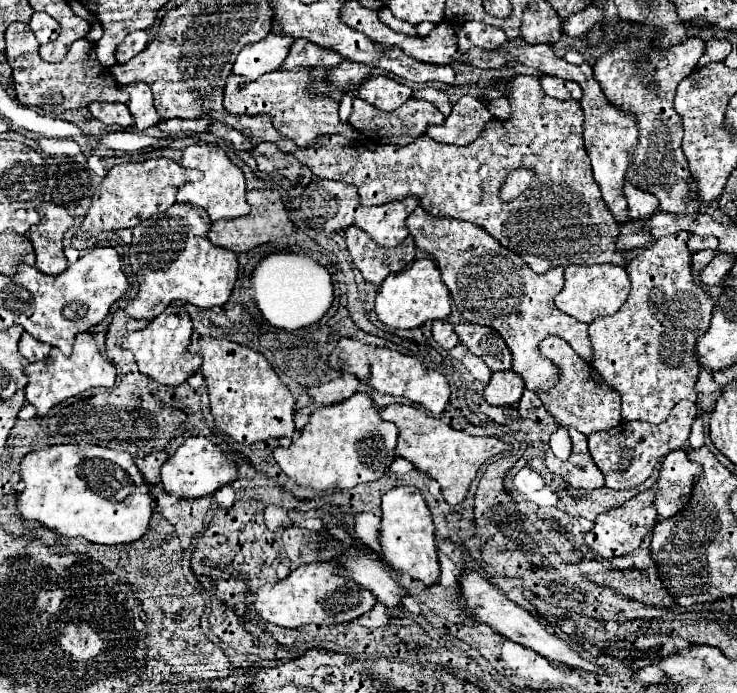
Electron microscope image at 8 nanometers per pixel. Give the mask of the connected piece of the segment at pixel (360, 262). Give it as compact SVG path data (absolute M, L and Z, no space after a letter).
M349 227L345 233L347 249L355 267L373 285L381 285L389 273L403 271L415 259L413 235L407 235L401 245L387 249L377 245L365 231L357 227Z

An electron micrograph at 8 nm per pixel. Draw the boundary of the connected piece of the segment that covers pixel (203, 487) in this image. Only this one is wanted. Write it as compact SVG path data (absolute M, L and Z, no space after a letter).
M193 437L187 439L177 453L167 459L161 467L161 481L167 493L175 493L187 499L197 499L215 493L223 485L229 485L237 479L237 465L209 439L205 437Z

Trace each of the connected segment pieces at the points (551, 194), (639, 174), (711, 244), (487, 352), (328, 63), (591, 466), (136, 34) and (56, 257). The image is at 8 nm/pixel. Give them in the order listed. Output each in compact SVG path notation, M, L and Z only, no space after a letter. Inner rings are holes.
M515 75L509 83L501 83L499 89L505 91L505 97L507 97L509 103L511 103L511 115L509 115L505 121L499 121L499 125L495 125L495 119L493 119L493 123L489 123L481 135L479 135L469 147L457 147L457 145L437 143L437 141L433 141L433 139L427 137L427 135L421 135L415 143L411 143L411 145L407 145L407 147L379 145L377 151L369 151L369 149L365 149L365 145L361 145L361 143L357 143L357 141L353 141L353 139L347 139L347 137L343 137L343 135L321 135L321 137L317 137L317 141L313 141L311 145L307 145L307 147L297 147L291 139L283 137L283 135L273 127L273 123L271 123L271 119L269 119L267 115L249 117L249 115L233 115L228 112L217 113L217 111L209 111L209 117L211 117L211 119L222 119L225 123L231 125L239 132L249 135L251 141L257 141L257 143L261 143L261 141L271 141L271 143L277 143L277 145L279 145L281 149L285 149L287 153L295 153L295 157L297 157L303 165L307 165L307 167L313 171L313 175L317 175L319 179L333 179L333 181L341 181L341 183L345 183L345 185L355 185L357 191L359 191L359 201L361 201L361 205L371 207L371 205L383 205L383 203L407 199L407 197L419 197L419 199L423 201L425 213L429 213L429 215L433 215L433 217L453 217L453 219L461 219L461 221L471 221L473 225L479 225L481 229L485 229L485 231L487 231L493 239L497 239L503 247L507 247L509 251L513 251L513 253L517 253L519 257L523 257L525 263L527 263L535 273L545 273L547 269L557 267L557 265L567 267L567 265L611 263L611 265L621 265L621 267L625 267L625 265L627 265L627 255L625 255L625 251L617 249L617 237L619 237L619 233L621 233L621 231L619 231L619 225L613 221L609 209L605 209L605 203L603 203L603 199L601 199L601 191L597 189L597 183L593 181L593 171L591 171L589 155L585 153L585 147L583 147L583 113L581 113L579 101L577 101L577 103L575 103L575 101L553 101L553 97L549 97L549 95L543 91L539 79L537 79L537 77L531 77L531 75ZM521 167L523 167L523 169L533 169L535 181L529 185L529 191L525 191L525 193L519 195L517 199L505 203L505 201L499 197L499 185L501 185L501 181L505 179L505 175L507 175L509 171L521 169Z
M623 39L615 43L613 51L595 63L595 79L599 81L609 103L621 111L635 115L639 127L639 145L633 149L631 163L625 171L625 181L637 189L653 193L661 201L661 211L677 215L697 215L699 205L689 193L689 167L681 151L681 117L673 109L673 97L677 85L695 69L705 43L701 39L689 39L683 45L657 53L651 39Z
M691 235L687 239L687 247L691 253L697 253L701 249L717 249L717 239L715 237L699 237L699 235Z
M455 325L455 333L459 335L461 343L481 357L485 365L491 371L505 371L511 369L511 353L501 335L497 335L493 329L483 327L483 325Z
M295 39L295 43L291 45L291 51L287 55L287 59L281 63L281 69L295 69L295 67L305 67L305 69L313 69L313 67L335 67L339 65L339 61L343 61L343 57L339 53L329 53L327 49L321 49L317 45L311 45L311 41L303 41L303 39Z
M569 427L569 435L573 441L573 455L569 461L559 461L549 447L545 447L545 463L555 473L561 475L569 485L577 489L599 489L603 487L603 473L591 459L587 449L587 437L577 429Z
M133 31L125 37L125 41L117 47L115 51L115 59L119 65L127 63L129 59L133 59L137 53L141 53L147 47L147 35L145 31Z
M41 203L37 209L41 221L29 231L37 263L35 267L47 275L59 275L67 269L67 259L63 255L63 235L73 225L73 217L65 207L55 203Z

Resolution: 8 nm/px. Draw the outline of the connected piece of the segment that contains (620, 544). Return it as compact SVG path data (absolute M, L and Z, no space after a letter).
M647 489L647 491L637 493L623 507L617 507L617 509L611 509L607 513L597 515L595 527L585 535L585 545L591 547L595 553L599 553L605 559L621 557L621 555L635 551L643 543L645 535L651 533L651 529L657 523L657 511L655 511L653 503L655 503L653 501L653 489Z

